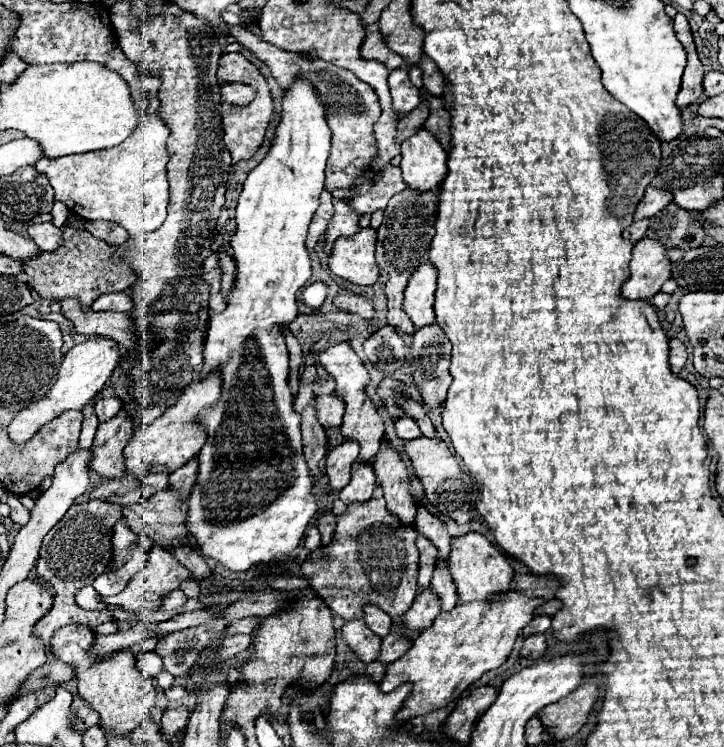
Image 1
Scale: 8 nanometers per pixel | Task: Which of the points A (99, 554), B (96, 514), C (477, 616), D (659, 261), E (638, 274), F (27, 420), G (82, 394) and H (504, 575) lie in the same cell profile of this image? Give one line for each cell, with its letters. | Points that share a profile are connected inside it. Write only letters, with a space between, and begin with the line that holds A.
A B
C
D E
F G
H

